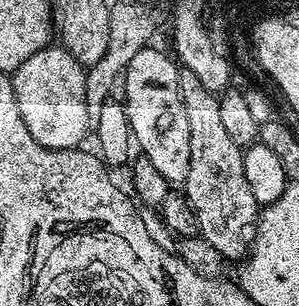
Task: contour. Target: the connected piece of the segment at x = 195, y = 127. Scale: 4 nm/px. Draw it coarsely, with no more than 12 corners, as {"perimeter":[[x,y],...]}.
{"perimeter":[[180,67],[185,197],[198,235],[242,261],[261,211],[219,96]]}

